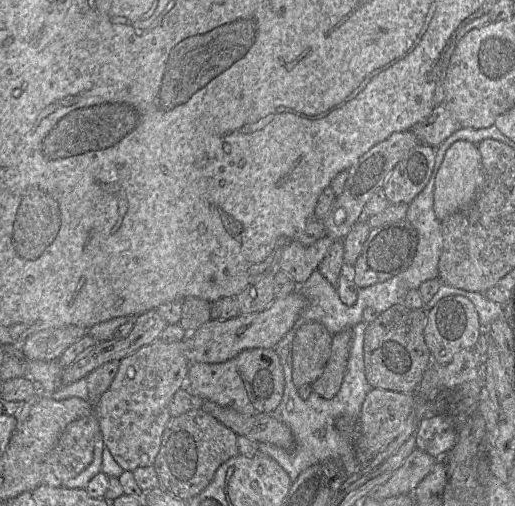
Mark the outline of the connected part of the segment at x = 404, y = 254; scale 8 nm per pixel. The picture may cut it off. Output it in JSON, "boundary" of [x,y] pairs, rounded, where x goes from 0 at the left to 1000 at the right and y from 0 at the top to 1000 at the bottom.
{"boundary":[[[786,431],[722,451],[687,522],[687,559],[695,569],[705,569],[744,557],[788,534],[806,508],[810,482],[810,455]]]}

